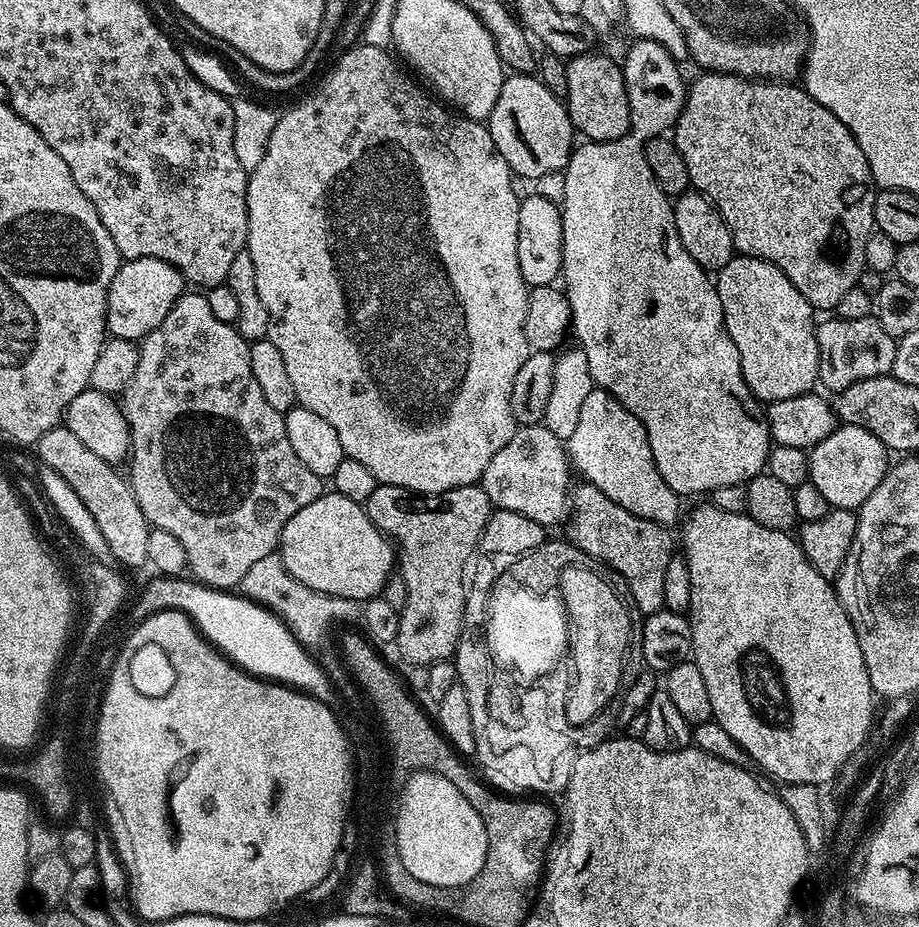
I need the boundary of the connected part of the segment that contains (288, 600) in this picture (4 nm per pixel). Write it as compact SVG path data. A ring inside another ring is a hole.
M276 554L262 558L262 562L254 562L254 566L246 570L242 592L247 599L279 616L287 624L292 637L308 650L316 647L319 649L321 647L319 644L327 638L328 631L339 620L355 621L358 616L357 601L343 600L340 596L327 596L310 590L310 586L298 582L291 576Z

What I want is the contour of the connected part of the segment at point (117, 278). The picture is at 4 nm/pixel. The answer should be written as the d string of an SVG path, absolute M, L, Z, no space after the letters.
M138 258L124 260L114 274L108 291L107 331L112 336L127 340L141 341L170 314L174 302L184 295L186 281L182 273L174 266L158 258Z

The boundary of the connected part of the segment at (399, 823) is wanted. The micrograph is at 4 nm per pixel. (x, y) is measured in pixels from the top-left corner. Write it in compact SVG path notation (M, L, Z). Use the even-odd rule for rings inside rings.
M423 772L404 792L404 812L394 812L394 833L402 866L430 886L463 889L482 870L488 843L482 818L462 798L462 790L437 772Z

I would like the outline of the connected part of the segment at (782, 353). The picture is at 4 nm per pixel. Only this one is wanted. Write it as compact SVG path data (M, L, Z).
M736 254L726 267L715 273L714 283L718 290L718 302L722 302L724 325L734 346L738 346L744 381L748 383L748 389L757 401L794 398L813 391L820 378L820 355L816 337L818 316L812 304L806 302L802 294L798 294L790 278L786 278L786 274L782 274L782 270L778 270L778 266L770 262Z

